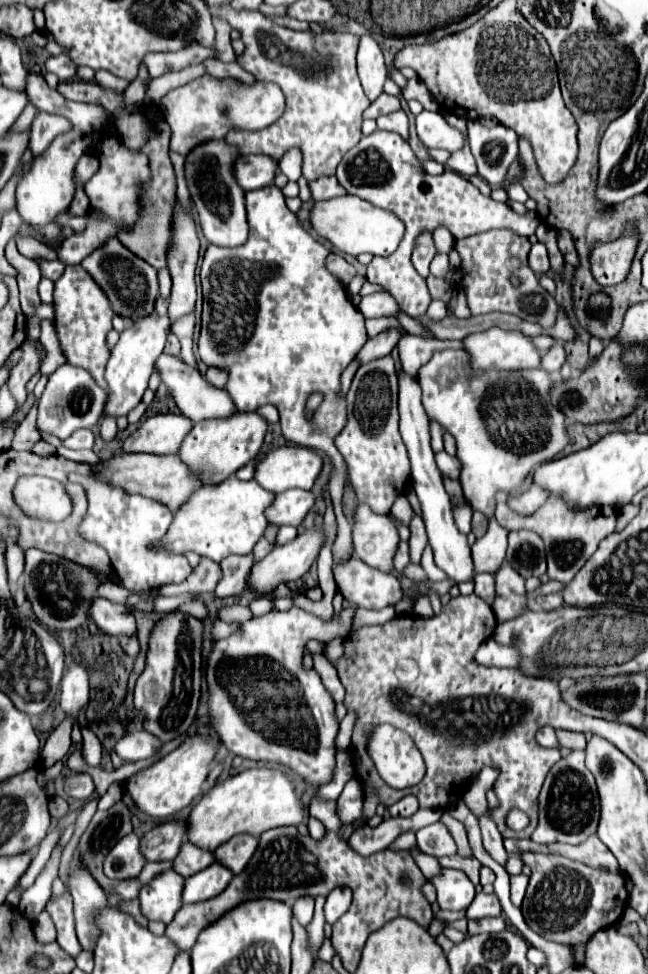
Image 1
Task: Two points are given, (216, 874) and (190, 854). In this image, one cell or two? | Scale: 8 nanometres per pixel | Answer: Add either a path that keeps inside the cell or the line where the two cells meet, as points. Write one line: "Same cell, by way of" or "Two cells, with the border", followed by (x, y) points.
Two cells, with the border (185, 879), (192, 877), (196, 872), (201, 872), (204, 868), (208, 868), (208, 866), (217, 861)

